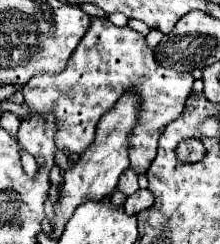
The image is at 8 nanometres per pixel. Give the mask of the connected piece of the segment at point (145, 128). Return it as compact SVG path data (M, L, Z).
M93 17L91 27L87 29L83 39L79 41L77 49L73 51L71 59L67 61L67 67L61 73L55 73L55 75L39 73L39 75L31 77L29 83L25 83L25 87L21 91L25 95L27 105L35 113L41 113L41 111L49 113L51 111L57 117L57 123L59 123L59 131L57 131L57 137L55 137L57 147L59 149L69 149L71 153L83 153L93 143L95 127L97 127L101 115L115 105L115 101L121 97L123 91L127 91L127 89L139 91L139 95L141 95L140 111L137 123L129 136L129 158L131 169L135 169L137 173L145 173L149 169L149 165L153 163L155 155L157 155L157 141L159 141L161 129L181 115L181 111L185 107L185 99L189 97L189 93L193 89L193 81L195 79L193 79L191 73L161 67L153 59L153 51L151 51L151 47L147 47L145 37L141 33L133 31L131 27L117 27L107 19Z

